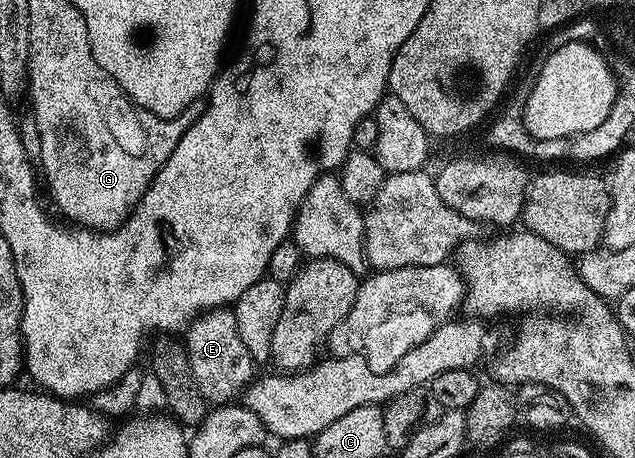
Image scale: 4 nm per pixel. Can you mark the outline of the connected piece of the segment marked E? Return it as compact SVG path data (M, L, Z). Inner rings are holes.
M215 307L212 311L200 313L187 328L185 338L185 352L192 366L193 377L208 404L234 404L257 375L257 364L249 349L245 349L245 341L241 341L237 333L234 310Z

